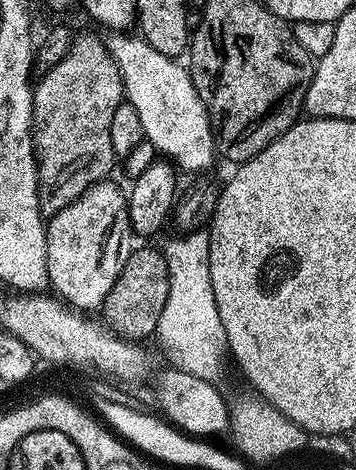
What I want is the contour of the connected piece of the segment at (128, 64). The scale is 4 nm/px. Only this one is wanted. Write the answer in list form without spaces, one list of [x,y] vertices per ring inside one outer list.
[[[113,34],[110,37],[106,39],[106,48],[121,72],[124,99],[135,108],[139,122],[142,123],[144,139],[148,143],[150,140],[174,165],[198,168],[206,162],[213,164],[209,159],[209,145],[202,135],[207,125],[204,113],[201,112],[202,105],[198,104],[193,89],[189,87],[188,70],[184,63],[159,54],[138,35]]]

